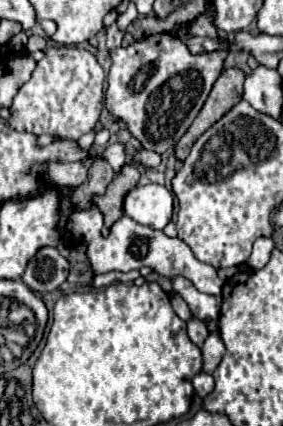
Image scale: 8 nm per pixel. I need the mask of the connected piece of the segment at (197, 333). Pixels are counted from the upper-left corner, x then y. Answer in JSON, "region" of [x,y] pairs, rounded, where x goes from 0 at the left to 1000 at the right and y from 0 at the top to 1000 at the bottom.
{"region":[[[678,749],[678,754],[664,754],[664,791],[671,791],[671,800],[686,805],[686,810],[700,810],[700,815],[714,815],[721,810],[721,796],[735,791],[735,772],[728,772],[728,763],[721,763],[721,754],[707,754],[707,749]]]}

